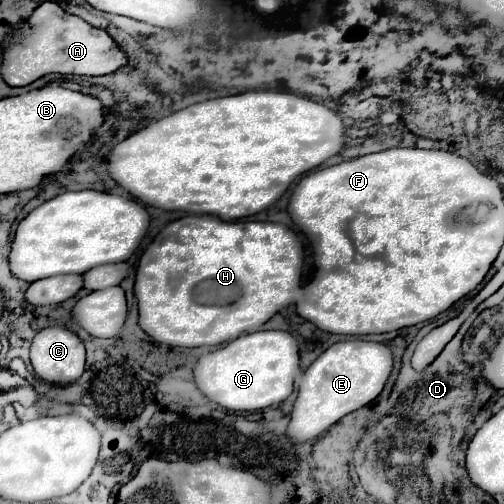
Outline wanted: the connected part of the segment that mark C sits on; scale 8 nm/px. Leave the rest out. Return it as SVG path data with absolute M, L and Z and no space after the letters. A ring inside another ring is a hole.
M46 327L32 341L30 361L42 381L68 385L84 373L84 343L66 327Z

